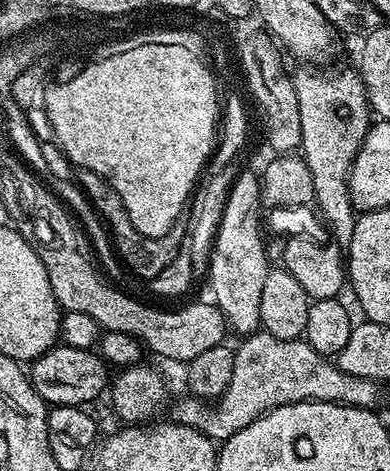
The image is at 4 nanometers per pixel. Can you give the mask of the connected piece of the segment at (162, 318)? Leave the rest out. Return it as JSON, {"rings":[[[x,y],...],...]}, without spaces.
{"rings":[[[40,240],[40,248],[44,248],[42,266],[46,266],[50,290],[64,312],[90,314],[90,318],[94,318],[96,325],[103,331],[132,336],[139,340],[147,351],[149,348],[154,355],[161,356],[164,360],[187,362],[198,358],[198,354],[203,354],[205,350],[210,350],[210,346],[225,343],[224,316],[215,304],[188,304],[185,308],[174,309],[173,312],[151,308],[150,305],[111,288],[87,255],[68,256],[68,252],[60,252],[60,248],[48,248],[48,244],[52,244],[52,240]]]}

